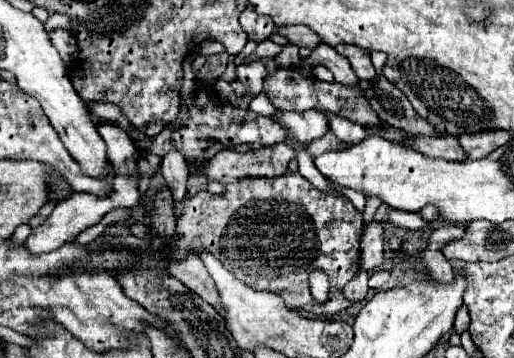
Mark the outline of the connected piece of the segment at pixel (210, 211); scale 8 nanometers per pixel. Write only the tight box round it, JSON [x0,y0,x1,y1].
[176,172,362,316]

